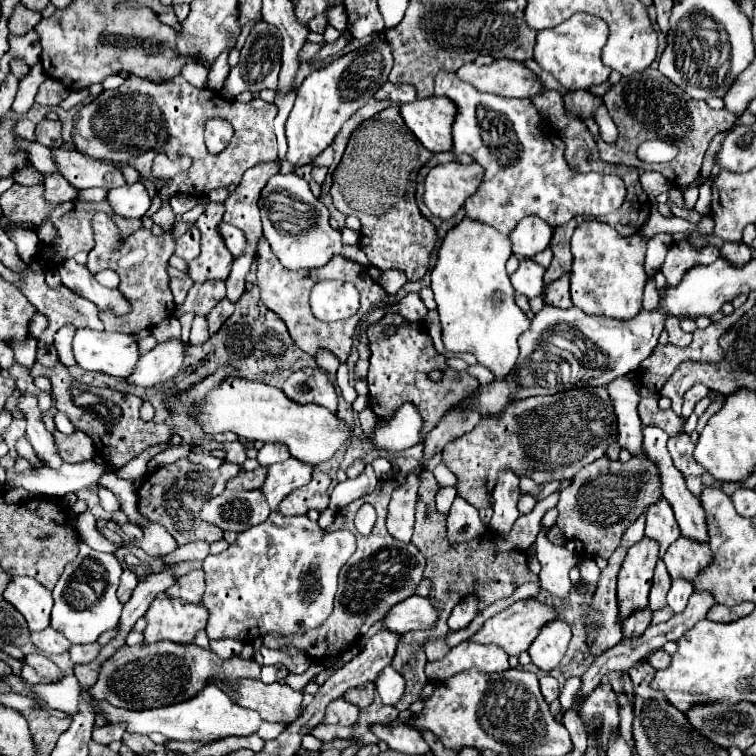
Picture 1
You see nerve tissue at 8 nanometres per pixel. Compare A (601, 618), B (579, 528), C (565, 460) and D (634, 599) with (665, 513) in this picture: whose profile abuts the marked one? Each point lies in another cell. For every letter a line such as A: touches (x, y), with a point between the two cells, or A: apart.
A: touches (645, 523)
B: touches (655, 501)
C: apart
D: touches (658, 543)

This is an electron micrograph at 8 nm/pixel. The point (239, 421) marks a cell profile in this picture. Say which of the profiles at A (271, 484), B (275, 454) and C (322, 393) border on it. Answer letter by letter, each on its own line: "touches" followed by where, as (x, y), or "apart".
A: touches (303, 461)
B: touches (281, 442)
C: touches (307, 402)

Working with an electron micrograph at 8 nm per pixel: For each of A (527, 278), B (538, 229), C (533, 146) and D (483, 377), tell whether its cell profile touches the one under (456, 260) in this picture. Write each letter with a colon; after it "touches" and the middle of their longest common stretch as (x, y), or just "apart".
A: touches (512, 284)
B: touches (510, 244)
C: touches (487, 225)
D: touches (487, 368)

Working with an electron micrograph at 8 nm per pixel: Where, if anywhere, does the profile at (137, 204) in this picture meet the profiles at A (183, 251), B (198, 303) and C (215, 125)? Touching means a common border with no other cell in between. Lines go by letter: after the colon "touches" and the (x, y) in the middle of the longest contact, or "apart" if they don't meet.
A: apart
B: apart
C: apart

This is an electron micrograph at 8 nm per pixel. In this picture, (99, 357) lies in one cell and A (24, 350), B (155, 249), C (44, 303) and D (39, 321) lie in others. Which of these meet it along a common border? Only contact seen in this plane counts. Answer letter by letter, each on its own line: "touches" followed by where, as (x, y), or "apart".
A: apart
B: touches (119, 332)
C: touches (90, 328)
D: apart

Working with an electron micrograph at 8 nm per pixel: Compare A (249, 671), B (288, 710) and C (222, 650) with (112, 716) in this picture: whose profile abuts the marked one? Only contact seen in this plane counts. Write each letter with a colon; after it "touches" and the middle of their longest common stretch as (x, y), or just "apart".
A: touches (146, 708)
B: touches (236, 702)
C: apart

